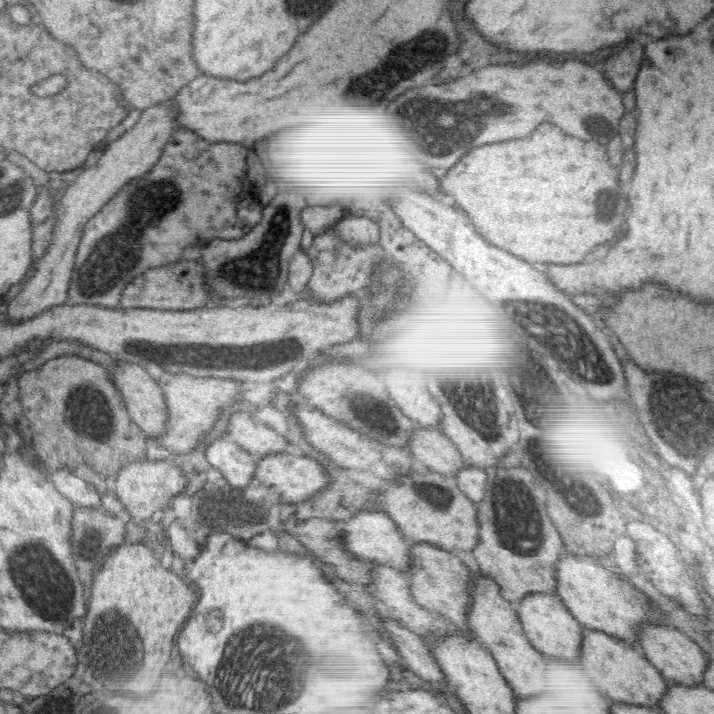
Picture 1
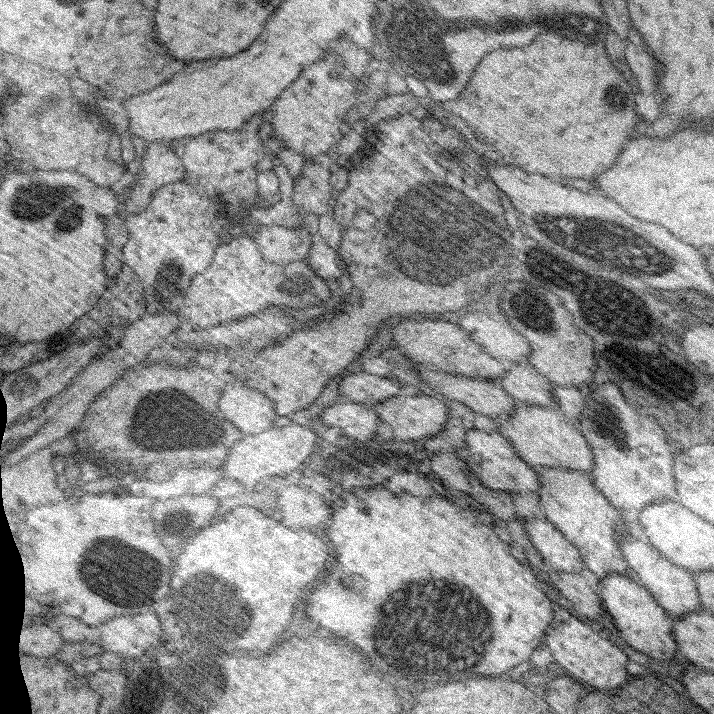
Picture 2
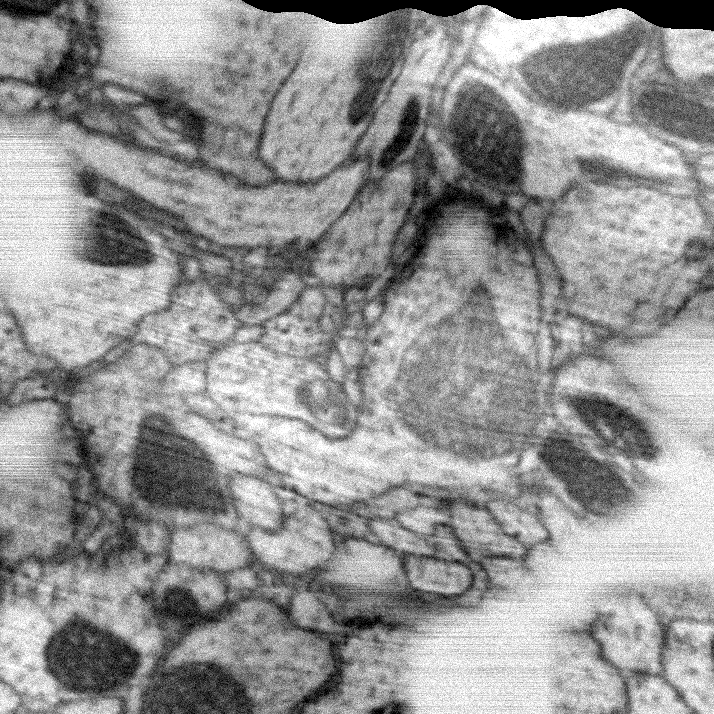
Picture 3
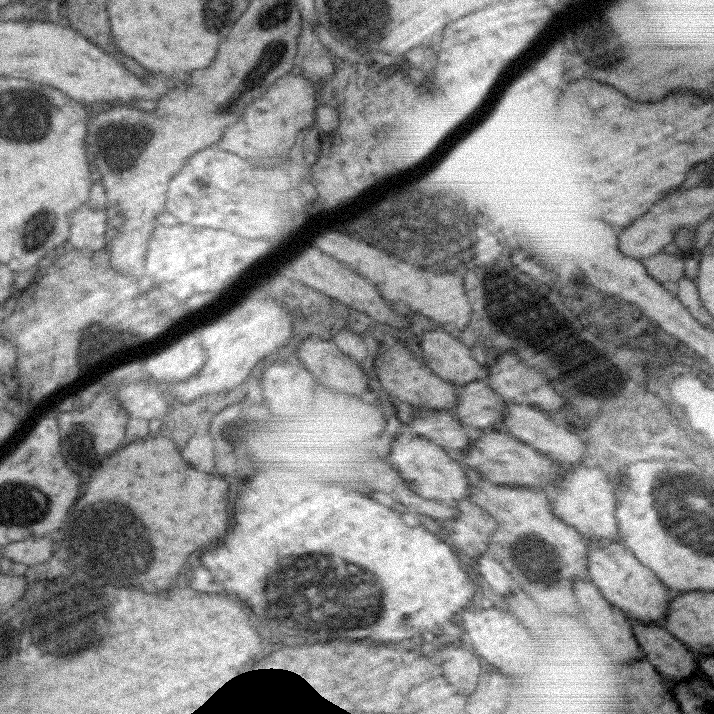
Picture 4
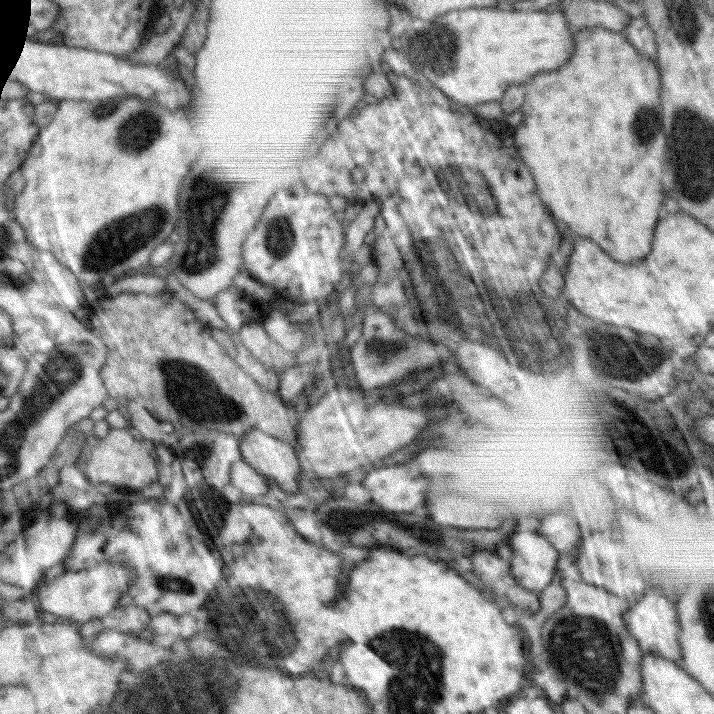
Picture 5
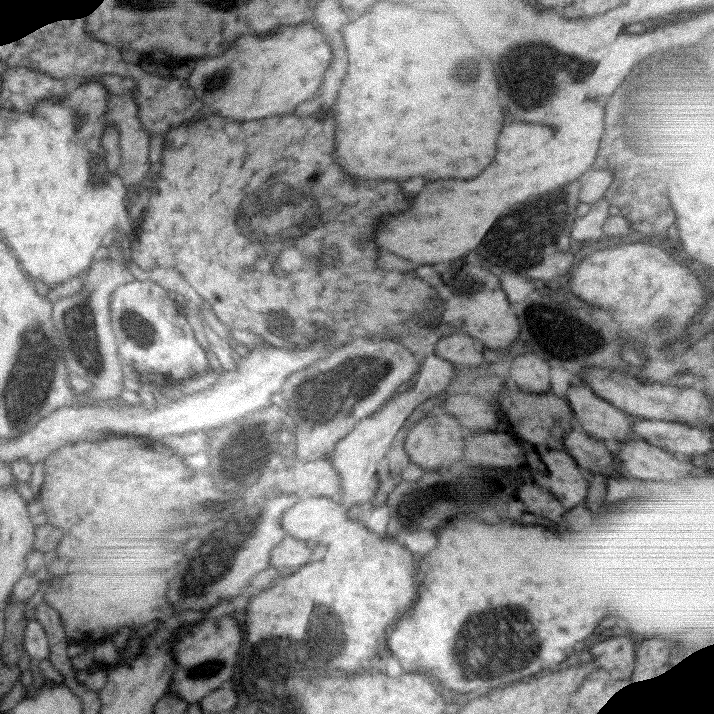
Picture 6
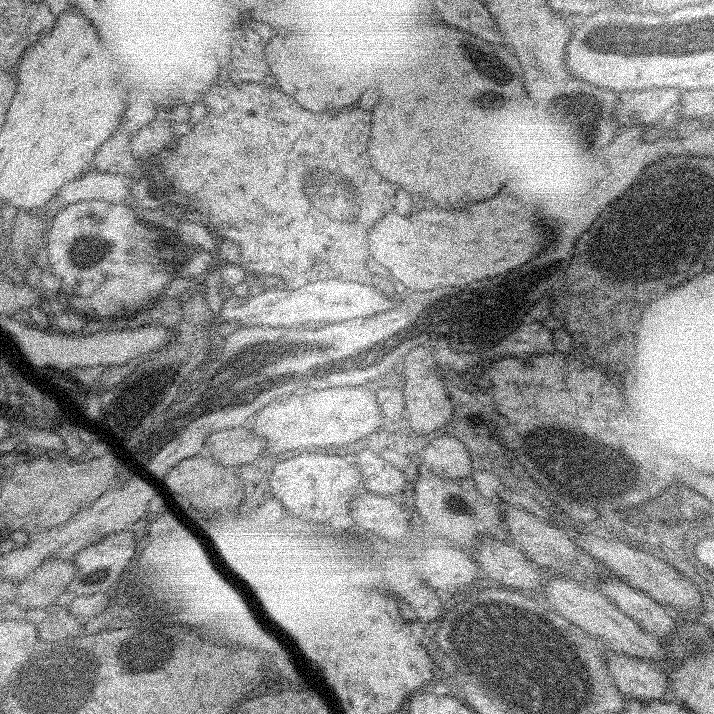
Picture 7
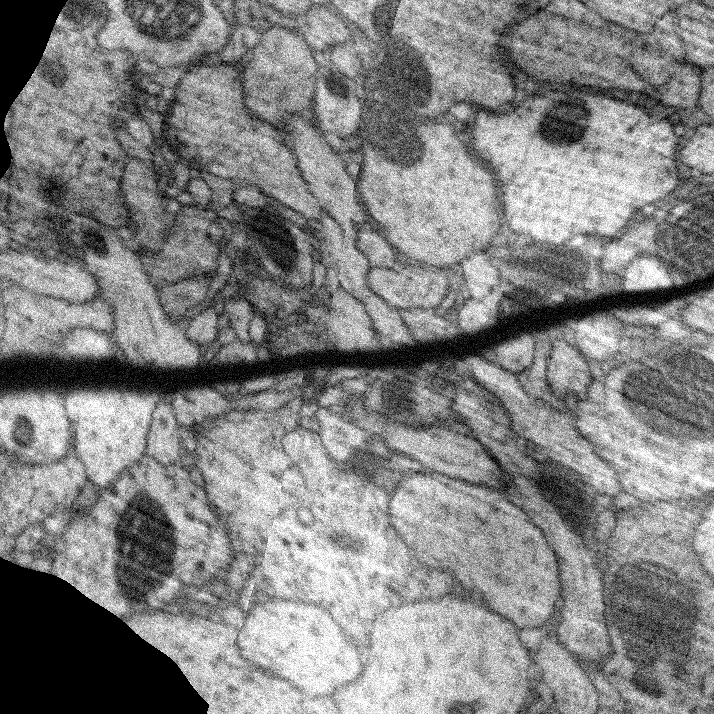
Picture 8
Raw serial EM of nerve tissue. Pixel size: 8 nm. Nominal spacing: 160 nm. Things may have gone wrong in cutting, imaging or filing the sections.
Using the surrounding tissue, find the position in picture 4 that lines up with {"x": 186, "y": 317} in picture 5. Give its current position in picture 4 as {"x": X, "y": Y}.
{"x": 117, "y": 278}

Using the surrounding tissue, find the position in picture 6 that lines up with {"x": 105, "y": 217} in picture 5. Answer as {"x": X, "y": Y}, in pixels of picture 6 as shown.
{"x": 4, "y": 392}

